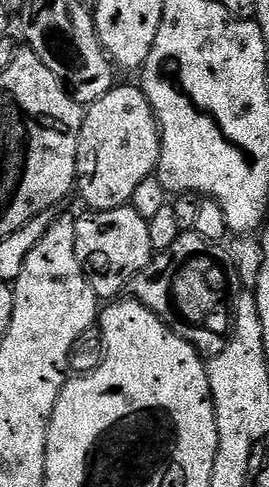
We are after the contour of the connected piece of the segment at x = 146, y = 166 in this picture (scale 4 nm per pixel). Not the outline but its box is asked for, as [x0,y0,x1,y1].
[74,86,160,212]

